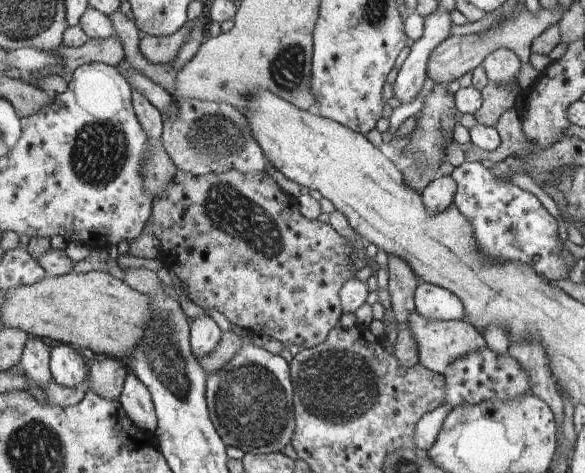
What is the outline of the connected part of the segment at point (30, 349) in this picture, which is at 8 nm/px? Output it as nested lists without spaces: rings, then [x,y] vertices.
[[[28,339],[21,355],[21,368],[25,377],[46,386],[52,380],[50,371],[50,354],[52,343],[44,339]]]

